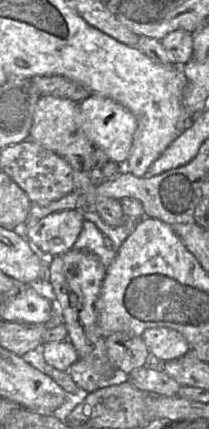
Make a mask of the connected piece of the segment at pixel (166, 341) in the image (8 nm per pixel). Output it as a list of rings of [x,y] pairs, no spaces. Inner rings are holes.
[[[149,328],[142,334],[142,339],[148,348],[154,363],[164,363],[186,355],[191,345],[178,331],[166,328]]]

